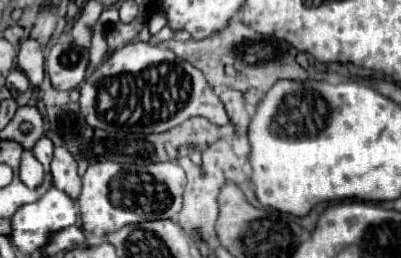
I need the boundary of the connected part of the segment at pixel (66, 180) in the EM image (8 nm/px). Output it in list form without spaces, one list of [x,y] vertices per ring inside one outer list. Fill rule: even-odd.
[[[62,146],[54,150],[52,178],[54,178],[54,188],[64,190],[70,198],[78,200],[78,196],[80,196],[78,162],[76,162],[76,158],[74,158],[66,148],[62,148]]]

